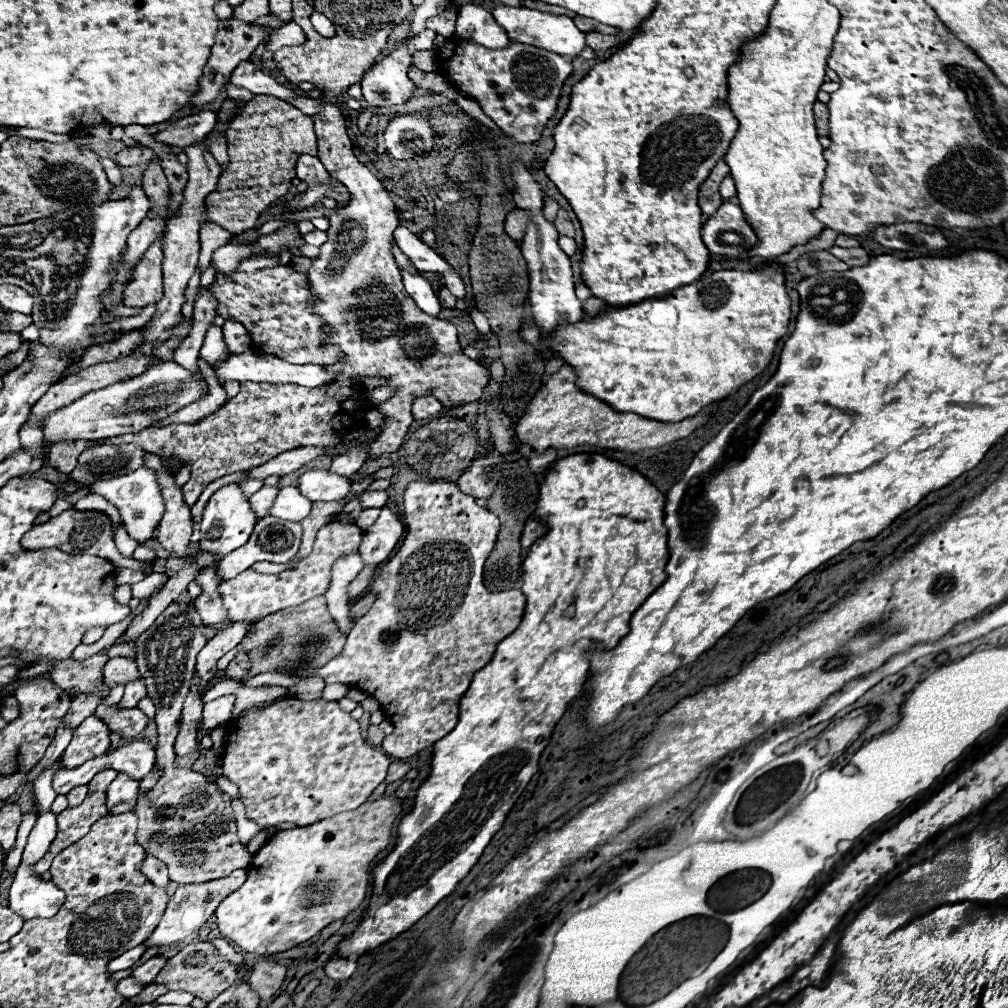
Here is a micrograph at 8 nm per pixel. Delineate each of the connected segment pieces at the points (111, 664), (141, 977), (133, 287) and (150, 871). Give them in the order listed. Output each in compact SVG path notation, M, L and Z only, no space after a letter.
M109 658L109 662L103 668L103 684L111 690L117 684L129 684L131 680L137 680L139 670L133 658Z
M155 956L155 958L151 958L151 960L147 960L147 962L139 964L139 966L135 966L133 978L139 980L139 982L143 982L143 984L151 984L151 982L155 980L155 976L159 974L159 970L161 970L165 964L167 964L165 958Z
M161 240L151 244L151 248L143 254L139 264L135 266L133 278L127 284L127 290L123 294L125 306L145 308L145 306L161 300L161 296L163 296L163 284L161 284L163 252L159 248L159 242Z
M151 854L145 856L145 860L143 860L143 864L141 864L141 872L143 872L155 886L167 888L167 884L169 884L167 866L165 866L161 860L157 860L155 856L151 856Z

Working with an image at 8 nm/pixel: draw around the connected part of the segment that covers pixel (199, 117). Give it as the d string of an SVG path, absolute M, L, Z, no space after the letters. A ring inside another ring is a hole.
M205 110L195 116L187 116L187 118L173 122L163 132L159 132L155 138L165 144L171 144L173 148L187 148L207 138L215 122L217 122L217 114Z

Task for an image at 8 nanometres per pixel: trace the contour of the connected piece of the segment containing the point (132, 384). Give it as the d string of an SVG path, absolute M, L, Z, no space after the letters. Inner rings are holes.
M163 362L157 366L151 366L147 372L143 372L137 378L115 382L107 388L89 392L87 396L79 398L75 404L69 404L67 408L59 408L59 412L53 412L45 420L45 438L55 444L61 440L105 440L119 434L129 432L141 432L155 424L157 416L169 416L177 412L179 408L203 398L205 392L179 368L175 362Z

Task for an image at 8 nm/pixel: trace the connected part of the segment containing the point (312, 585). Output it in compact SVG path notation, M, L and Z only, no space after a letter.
M331 520L317 532L313 552L309 556L297 560L291 568L283 570L281 574L273 576L273 574L259 574L255 570L247 570L247 572L235 576L233 580L221 582L219 594L223 598L223 604L231 610L231 620L251 624L251 622L257 622L269 614L299 606L315 596L325 594L327 584L329 584L331 564L339 556L347 554L347 552L355 552L361 544L361 536L363 536L363 530L357 528L357 524L345 524L339 520Z

